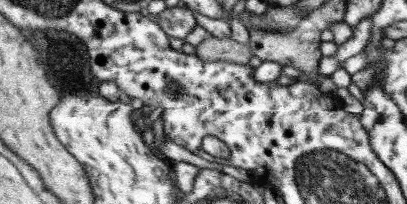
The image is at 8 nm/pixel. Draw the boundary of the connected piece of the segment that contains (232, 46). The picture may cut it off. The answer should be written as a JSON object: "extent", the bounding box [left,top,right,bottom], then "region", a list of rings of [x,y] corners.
{"extent":[196,37,253,65],"region":[[[211,37],[196,47],[196,54],[207,61],[228,61],[244,65],[253,59],[249,45],[229,38]]]}

